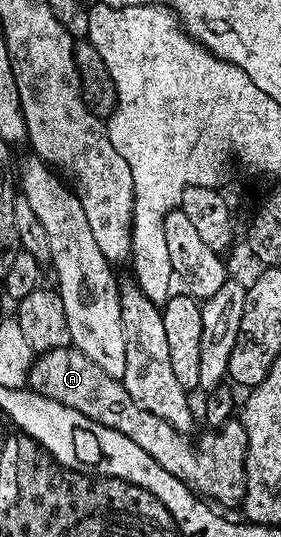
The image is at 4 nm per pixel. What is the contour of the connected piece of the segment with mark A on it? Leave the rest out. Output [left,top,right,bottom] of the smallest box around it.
[28,347,248,510]

